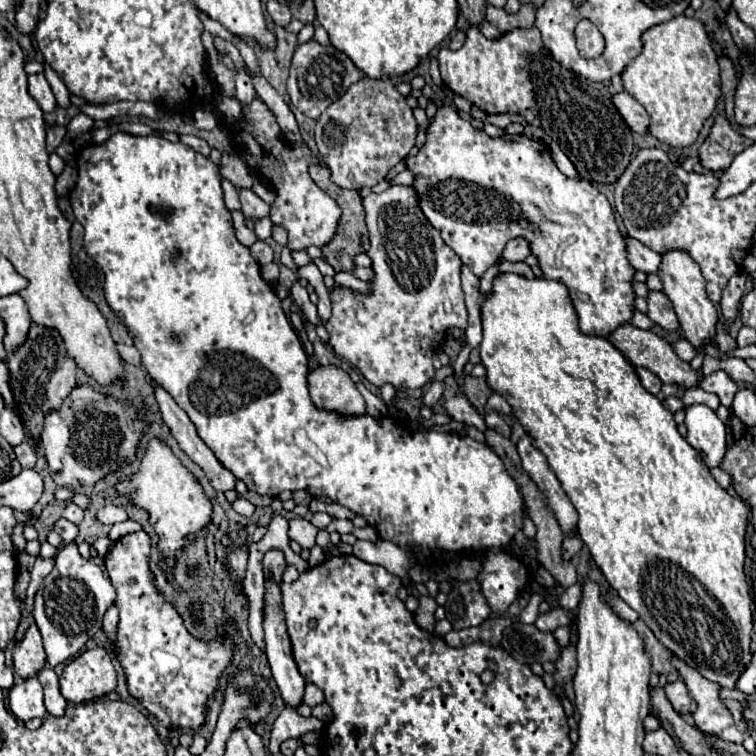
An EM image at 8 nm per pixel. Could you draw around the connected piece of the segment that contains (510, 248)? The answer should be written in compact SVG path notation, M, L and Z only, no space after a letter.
M513 239L507 243L505 251L503 251L503 259L505 261L511 261L511 263L519 263L519 261L525 261L525 257L529 257L531 251L529 251L529 245L525 239Z

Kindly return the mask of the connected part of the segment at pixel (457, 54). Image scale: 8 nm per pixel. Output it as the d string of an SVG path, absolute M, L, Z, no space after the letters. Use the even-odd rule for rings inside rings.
M471 27L467 31L465 45L457 51L441 49L439 51L439 71L443 77L443 83L457 95L469 99L473 105L477 105L487 115L493 113L523 113L525 109L535 107L533 99L533 85L529 81L527 73L527 57L541 51L541 33L537 27L531 29L515 29L507 35L501 35L499 39L491 41L483 37L483 33L477 27ZM507 59L507 67L499 61Z

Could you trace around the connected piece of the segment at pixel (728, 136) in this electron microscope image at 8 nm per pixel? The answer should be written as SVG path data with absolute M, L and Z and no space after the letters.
M719 115L715 125L711 127L709 137L699 149L699 159L703 169L707 171L723 171L731 165L733 157L741 153L745 147L749 147L753 141L739 135L727 117Z

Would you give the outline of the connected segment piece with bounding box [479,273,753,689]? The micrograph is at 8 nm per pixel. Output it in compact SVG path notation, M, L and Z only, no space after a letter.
M505 273L495 277L493 289L495 289L493 295L485 297L481 309L483 341L479 349L481 349L481 363L487 369L487 383L493 391L497 391L507 399L507 403L513 407L513 415L519 419L523 429L535 437L535 447L547 457L551 471L557 475L563 491L567 493L569 501L579 513L577 529L581 539L589 547L593 561L603 571L611 589L615 589L617 595L641 615L641 619L659 639L659 643L663 643L669 651L673 651L677 659L685 661L687 665L693 665L705 679L725 689L735 689L737 677L741 677L745 665L749 665L749 661L753 659L751 651L753 599L749 595L749 583L745 577L745 531L749 515L747 505L739 497L731 497L723 487L719 487L719 483L713 479L711 471L703 463L701 455L679 435L673 415L663 407L663 403L657 397L653 397L649 391L643 389L635 373L635 367L623 357L623 353L615 349L607 339L589 337L579 331L577 315L569 299L567 287L563 283L547 279L525 279L515 273Z

